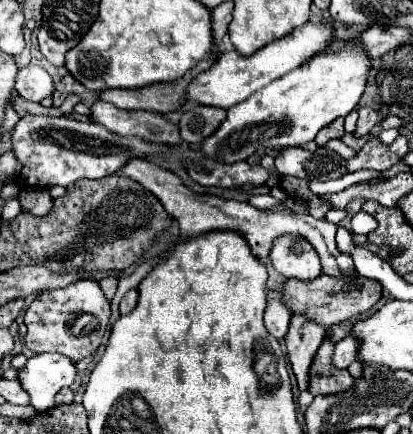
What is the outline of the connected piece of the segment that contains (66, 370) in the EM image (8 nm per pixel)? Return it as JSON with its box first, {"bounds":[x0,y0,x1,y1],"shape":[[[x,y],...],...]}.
{"bounds":[19,353,77,411],"shape":[[[41,353],[33,355],[25,369],[19,373],[23,389],[31,395],[31,405],[37,411],[53,407],[53,397],[59,389],[71,387],[77,381],[77,365],[61,353]]]}

